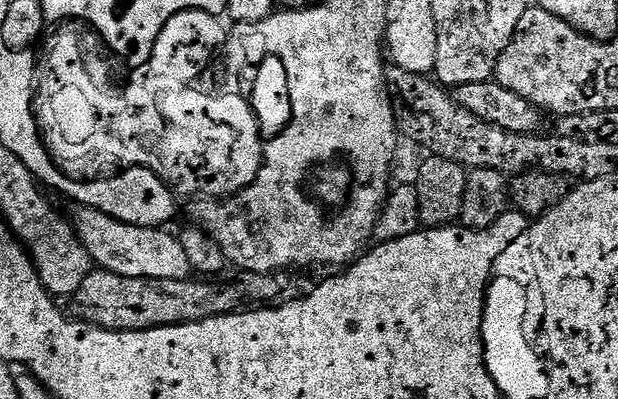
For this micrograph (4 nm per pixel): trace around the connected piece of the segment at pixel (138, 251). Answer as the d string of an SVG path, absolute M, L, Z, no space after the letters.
M78 206L72 214L72 225L84 248L90 253L91 263L116 276L159 278L160 280L189 279L192 271L181 241L166 228L124 224L91 206Z

